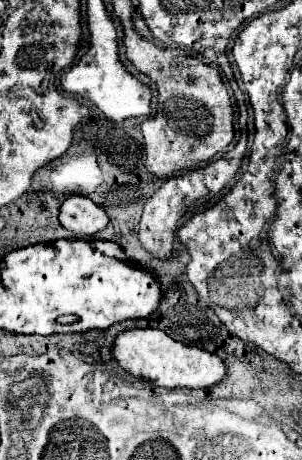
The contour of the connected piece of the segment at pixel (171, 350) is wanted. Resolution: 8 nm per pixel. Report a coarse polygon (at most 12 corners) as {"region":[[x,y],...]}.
{"region":[[151,327],[129,329],[111,355],[127,373],[169,389],[225,377],[217,355]]}

